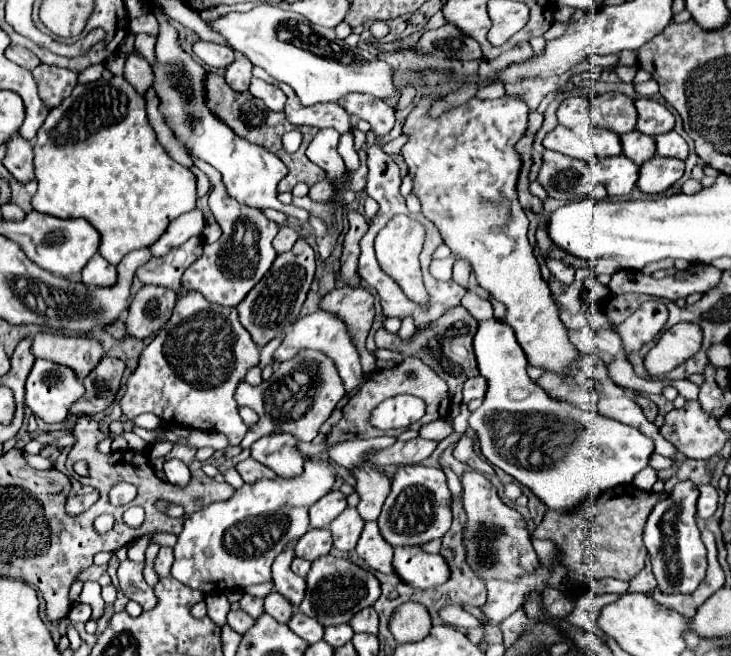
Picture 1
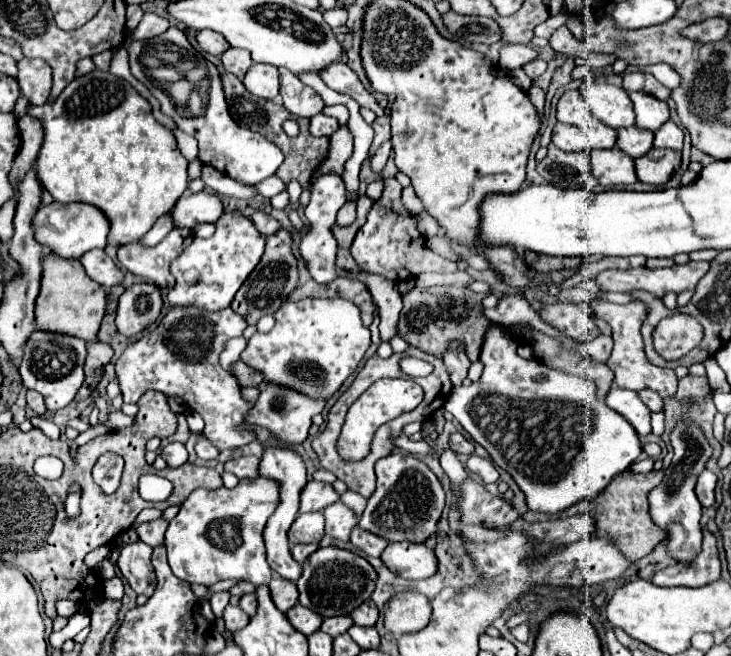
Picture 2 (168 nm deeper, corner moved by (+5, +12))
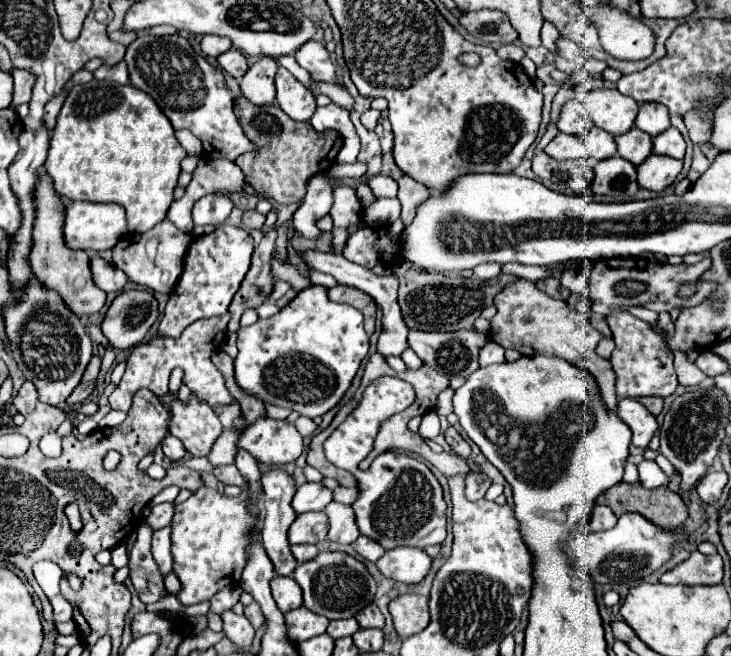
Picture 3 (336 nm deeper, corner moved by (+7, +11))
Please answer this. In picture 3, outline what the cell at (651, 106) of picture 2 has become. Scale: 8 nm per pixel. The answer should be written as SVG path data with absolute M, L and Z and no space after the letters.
M644 103L640 105L636 127L652 137L658 137L662 131L670 127L670 113L660 103Z

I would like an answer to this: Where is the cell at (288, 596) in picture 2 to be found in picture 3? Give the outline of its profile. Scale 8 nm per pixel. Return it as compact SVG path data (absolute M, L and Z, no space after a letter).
M276 575L270 585L272 585L274 601L282 613L288 613L302 605L302 589L292 577Z

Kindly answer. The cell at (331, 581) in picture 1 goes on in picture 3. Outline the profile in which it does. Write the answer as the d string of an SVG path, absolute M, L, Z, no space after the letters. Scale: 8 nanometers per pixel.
M318 553L308 563L302 563L294 571L294 581L304 591L304 607L308 607L316 615L324 615L326 619L348 619L362 611L366 605L372 603L376 593L376 583L364 563L352 559L344 553Z

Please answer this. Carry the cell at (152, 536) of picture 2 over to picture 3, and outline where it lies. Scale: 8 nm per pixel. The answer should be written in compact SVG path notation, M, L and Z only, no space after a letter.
M160 503L160 505L152 507L152 513L146 521L152 529L160 529L164 525L170 525L172 515L174 515L174 503Z

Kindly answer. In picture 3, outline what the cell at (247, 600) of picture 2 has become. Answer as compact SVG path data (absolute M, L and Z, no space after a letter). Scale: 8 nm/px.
M258 603L248 605L248 607L244 609L244 615L246 615L246 619L252 623L252 627L254 627L254 629L260 629L260 627L264 625L264 615L262 615L262 611L260 611L260 605L258 605Z

